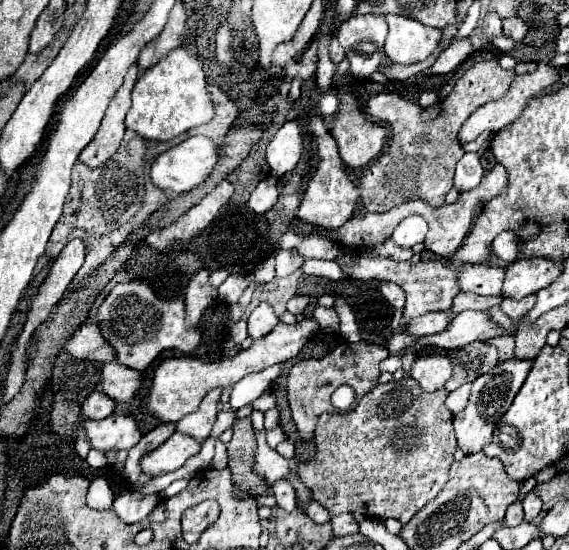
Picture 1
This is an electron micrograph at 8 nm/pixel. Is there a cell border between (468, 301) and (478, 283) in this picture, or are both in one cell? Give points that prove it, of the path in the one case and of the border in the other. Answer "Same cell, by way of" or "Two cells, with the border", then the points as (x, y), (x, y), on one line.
Two cells, with the border (459, 291), (471, 292), (482, 296), (502, 295)

